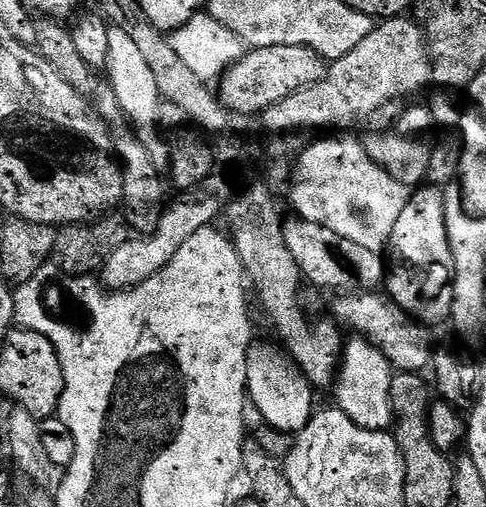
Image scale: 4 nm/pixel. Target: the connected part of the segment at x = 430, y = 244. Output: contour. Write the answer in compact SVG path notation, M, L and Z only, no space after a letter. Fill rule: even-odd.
M418 188L408 196L385 250L384 286L388 298L425 327L450 320L454 261L444 223L445 199L435 189Z

